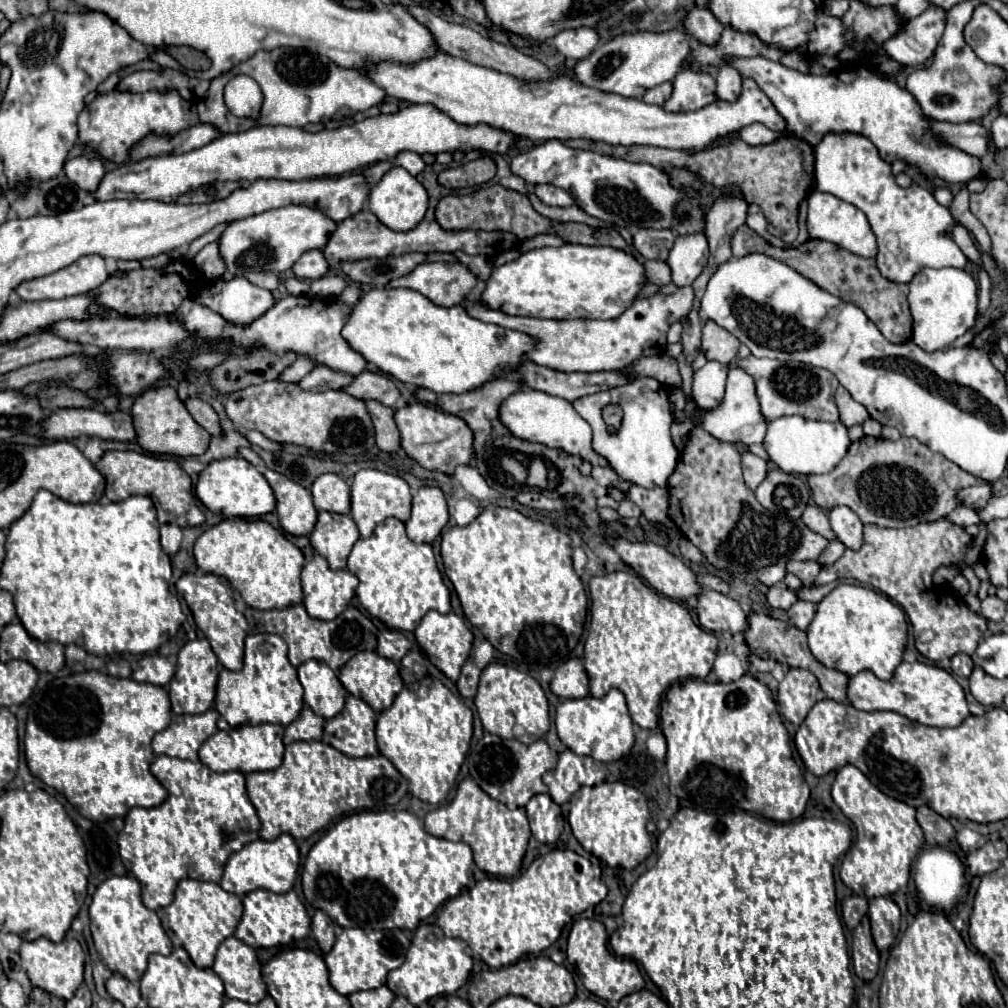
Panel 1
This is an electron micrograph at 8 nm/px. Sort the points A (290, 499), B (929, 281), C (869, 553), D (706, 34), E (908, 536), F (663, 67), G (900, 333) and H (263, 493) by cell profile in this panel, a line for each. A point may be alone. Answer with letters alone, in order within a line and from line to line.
A
B
C E
D
F
G
H

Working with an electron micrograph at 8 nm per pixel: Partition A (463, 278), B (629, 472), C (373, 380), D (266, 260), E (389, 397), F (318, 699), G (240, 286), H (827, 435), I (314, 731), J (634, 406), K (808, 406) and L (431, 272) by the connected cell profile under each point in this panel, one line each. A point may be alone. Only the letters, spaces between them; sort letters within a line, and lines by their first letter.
A L
B J
C E
D
F
G
H
I
K

